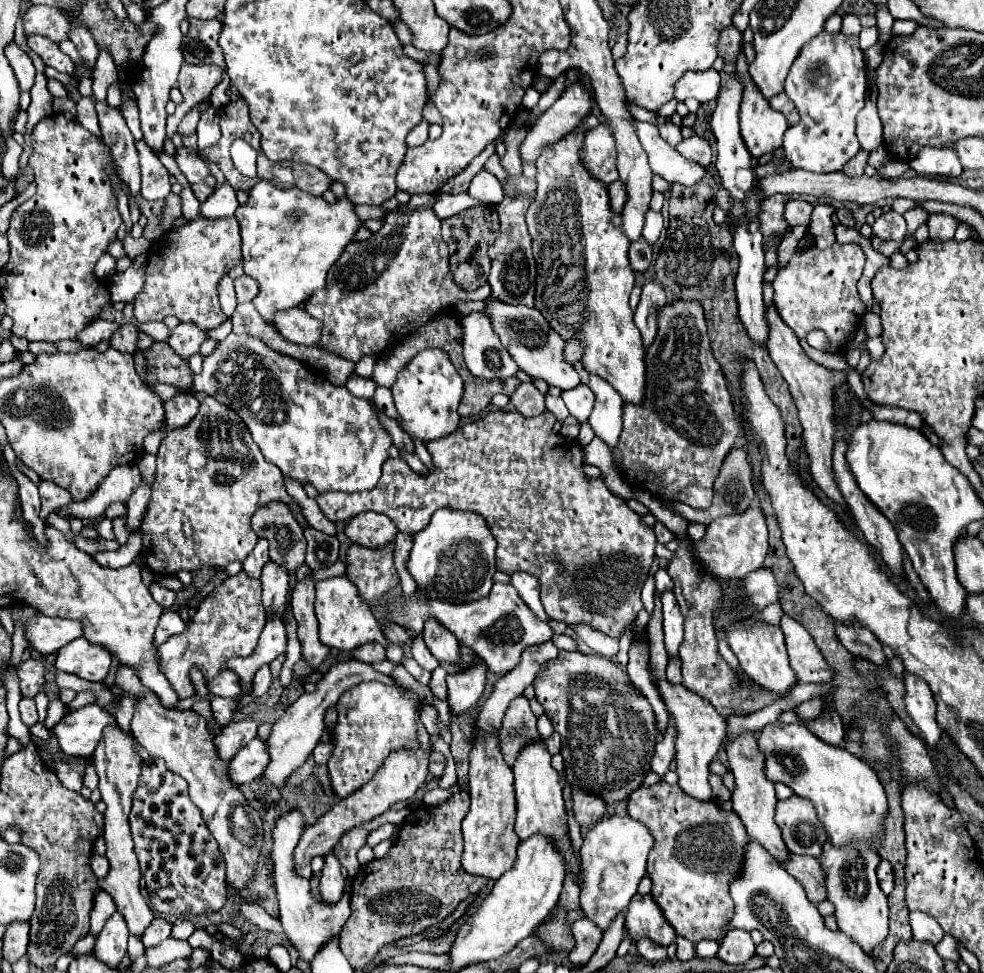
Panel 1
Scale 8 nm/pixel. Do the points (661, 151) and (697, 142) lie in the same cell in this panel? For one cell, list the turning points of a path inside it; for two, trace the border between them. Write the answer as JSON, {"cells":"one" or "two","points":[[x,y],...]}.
{"cells":"two","points":[[676,147],[676,149],[685,158],[688,158],[688,161],[694,161],[694,163],[699,163],[700,165],[710,168]]}

